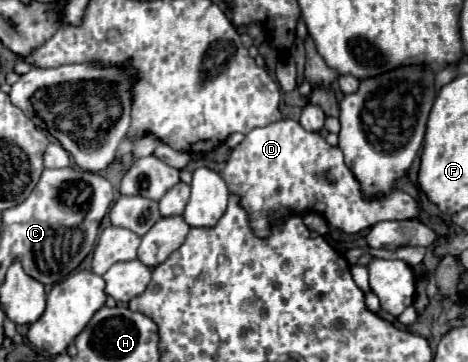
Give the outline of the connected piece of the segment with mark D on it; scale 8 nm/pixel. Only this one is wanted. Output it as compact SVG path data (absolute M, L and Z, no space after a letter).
M282 118L264 128L254 128L250 134L246 134L244 140L230 152L230 158L222 170L222 178L226 180L230 192L242 196L242 206L250 212L252 228L254 232L258 232L258 236L266 236L266 232L270 232L270 220L268 220L270 210L278 212L280 216L288 216L288 208L300 212L302 210L320 212L334 228L340 228L348 234L356 234L382 220L412 220L420 214L420 204L416 202L416 198L402 190L396 190L380 200L370 202L364 200L358 180L344 164L342 150L338 146L330 146L322 134L308 132L296 120L290 118Z

